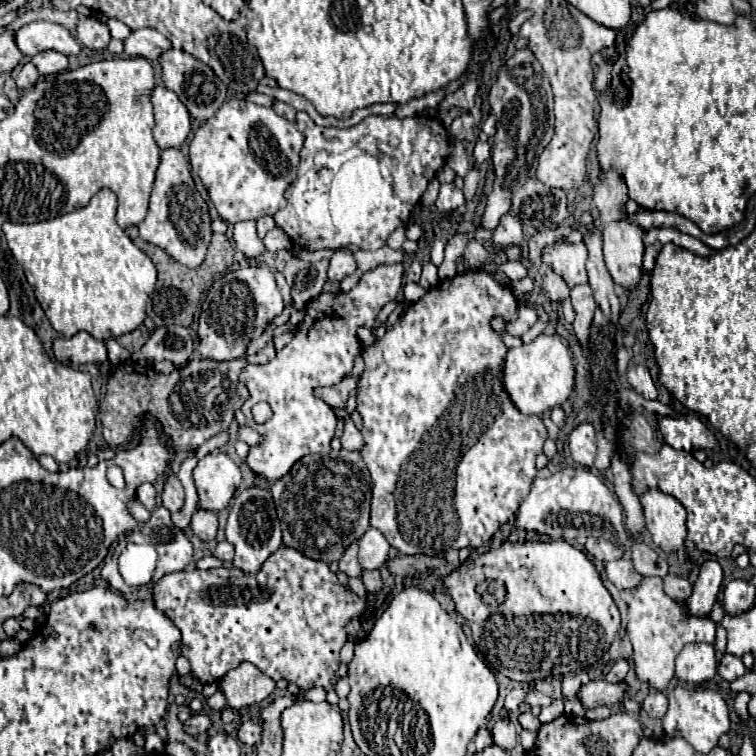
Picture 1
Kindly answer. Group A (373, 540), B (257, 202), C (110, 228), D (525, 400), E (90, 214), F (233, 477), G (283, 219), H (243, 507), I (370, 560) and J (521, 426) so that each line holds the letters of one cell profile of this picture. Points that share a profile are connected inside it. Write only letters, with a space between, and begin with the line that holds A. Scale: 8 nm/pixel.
A I
B
C E
D
F
G
H
J

